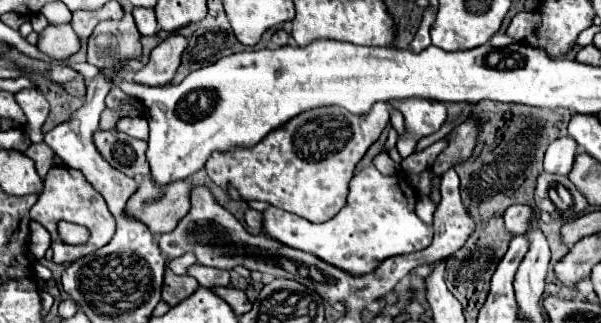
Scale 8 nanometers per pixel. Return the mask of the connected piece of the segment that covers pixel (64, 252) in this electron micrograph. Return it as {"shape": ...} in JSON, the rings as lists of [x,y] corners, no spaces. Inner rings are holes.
{"shape":[[[65,165],[52,166],[46,176],[46,182],[44,182],[44,192],[40,194],[38,202],[32,206],[30,210],[30,216],[34,222],[42,224],[48,232],[50,232],[50,238],[52,238],[52,260],[56,264],[64,264],[64,262],[74,262],[86,254],[92,254],[96,252],[98,248],[102,248],[104,244],[110,242],[116,231],[116,220],[110,212],[108,212],[108,206],[104,202],[104,198],[84,180],[84,176],[74,170],[74,168],[67,167]],[[60,220],[66,220],[66,222],[74,222],[74,224],[80,224],[80,226],[86,226],[90,230],[90,238],[86,244],[80,244],[80,246],[70,246],[70,244],[64,244],[60,240],[60,236],[56,236],[56,228],[58,228],[58,222]]]}

